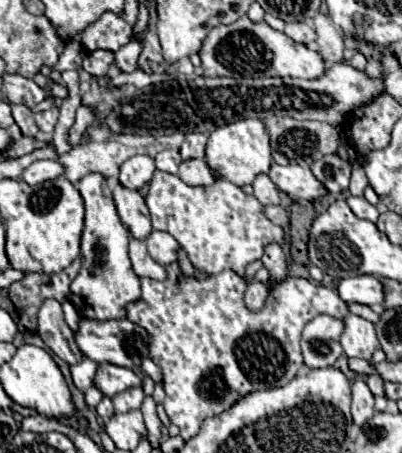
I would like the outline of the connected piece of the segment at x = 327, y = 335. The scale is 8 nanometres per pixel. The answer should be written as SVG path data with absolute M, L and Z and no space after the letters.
M328 314L310 320L302 332L302 356L308 368L328 368L342 354L340 334L344 322Z

